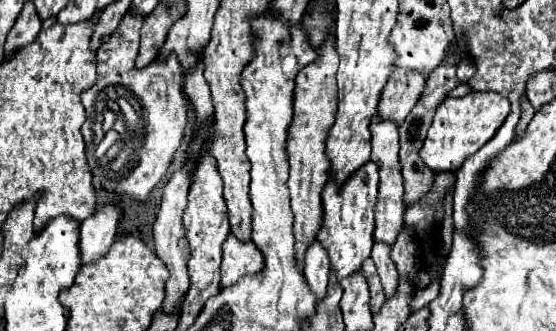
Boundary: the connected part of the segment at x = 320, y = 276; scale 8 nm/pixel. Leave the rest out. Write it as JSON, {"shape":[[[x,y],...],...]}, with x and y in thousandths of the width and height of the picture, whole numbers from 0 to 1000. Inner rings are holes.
{"shape":[[[567,722],[545,782],[545,825],[556,849],[559,879],[570,891],[570,903],[581,903],[588,885],[588,837],[592,837],[592,770],[581,752],[581,740]]]}

